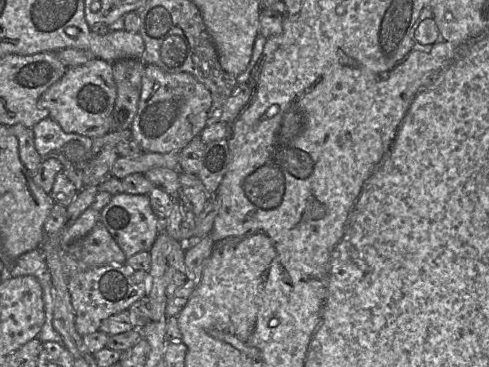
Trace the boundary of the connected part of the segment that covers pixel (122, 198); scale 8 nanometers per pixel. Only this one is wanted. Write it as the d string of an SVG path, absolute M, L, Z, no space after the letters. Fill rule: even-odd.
M121 193L114 195L100 212L100 222L111 234L127 258L142 251L149 251L158 234L163 230L162 222L154 214L148 195Z

